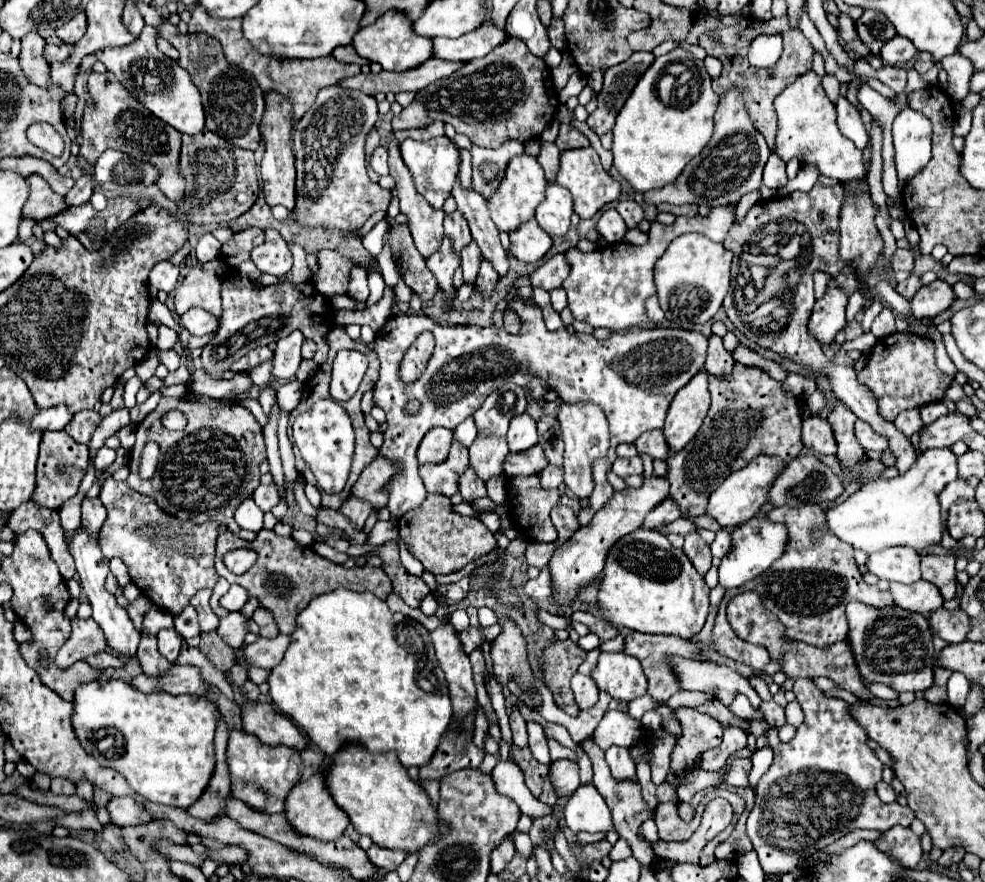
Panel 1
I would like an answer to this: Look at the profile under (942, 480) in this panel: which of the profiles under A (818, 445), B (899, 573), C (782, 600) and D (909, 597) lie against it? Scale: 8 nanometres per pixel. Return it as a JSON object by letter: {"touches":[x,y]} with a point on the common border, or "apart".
{"A":"apart","B":{"touches":[895,545]},"C":{"touches":[834,534]},"D":"apart"}

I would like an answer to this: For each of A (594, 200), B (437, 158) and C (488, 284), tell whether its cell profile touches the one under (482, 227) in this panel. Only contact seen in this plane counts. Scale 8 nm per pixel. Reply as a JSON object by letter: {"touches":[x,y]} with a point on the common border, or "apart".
{"A":"apart","B":{"touches":[453,187]},"C":{"touches":[492,265]}}

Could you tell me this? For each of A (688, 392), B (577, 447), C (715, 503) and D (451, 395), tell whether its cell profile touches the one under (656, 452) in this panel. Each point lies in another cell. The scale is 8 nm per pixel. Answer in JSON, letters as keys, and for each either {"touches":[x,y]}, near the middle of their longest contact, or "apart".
{"A":{"touches":[665,442]},"B":"apart","C":"apart","D":{"touches":[646,431]}}

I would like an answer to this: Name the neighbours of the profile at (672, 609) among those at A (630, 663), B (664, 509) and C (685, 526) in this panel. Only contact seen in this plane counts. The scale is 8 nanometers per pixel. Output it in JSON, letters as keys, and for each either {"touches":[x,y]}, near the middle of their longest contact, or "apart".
{"A":"apart","B":{"touches":[650,528]},"C":{"touches":[661,532]}}

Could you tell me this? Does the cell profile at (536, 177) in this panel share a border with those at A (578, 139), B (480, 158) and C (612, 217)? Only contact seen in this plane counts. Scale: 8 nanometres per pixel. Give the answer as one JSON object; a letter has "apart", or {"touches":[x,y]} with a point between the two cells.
{"A":"apart","B":{"touches":[503,173]},"C":"apart"}

